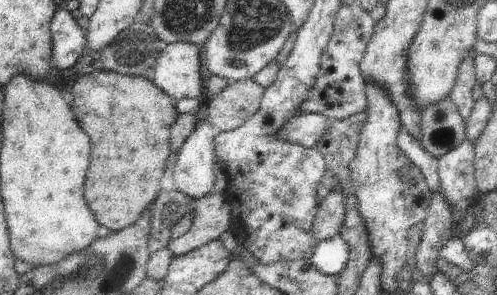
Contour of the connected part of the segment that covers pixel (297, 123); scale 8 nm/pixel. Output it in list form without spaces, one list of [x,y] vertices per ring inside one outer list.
[[[309,113],[293,116],[286,123],[277,138],[293,144],[301,144],[303,147],[315,147],[319,138],[323,138],[323,132],[327,132],[332,126],[332,120],[321,114]]]

